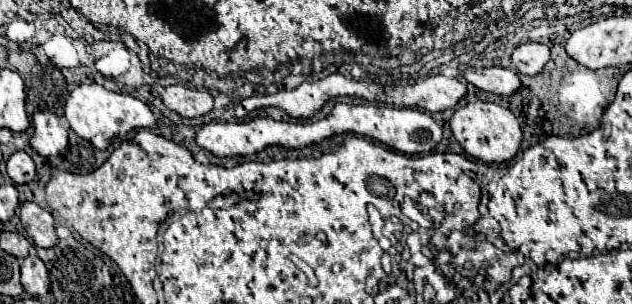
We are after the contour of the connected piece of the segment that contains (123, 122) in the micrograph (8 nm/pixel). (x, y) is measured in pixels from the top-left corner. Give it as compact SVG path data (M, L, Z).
M83 84L75 88L65 104L65 118L69 120L71 130L89 140L97 150L105 150L109 140L119 134L127 134L135 128L153 128L157 124L157 118L145 102L133 98L131 94L109 92L99 84Z

